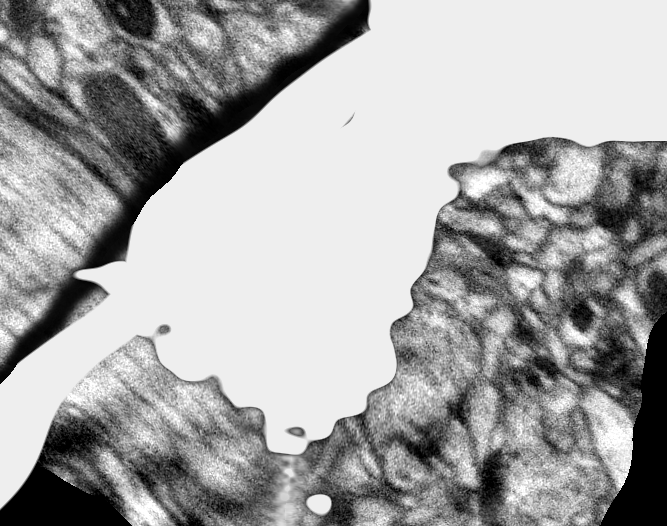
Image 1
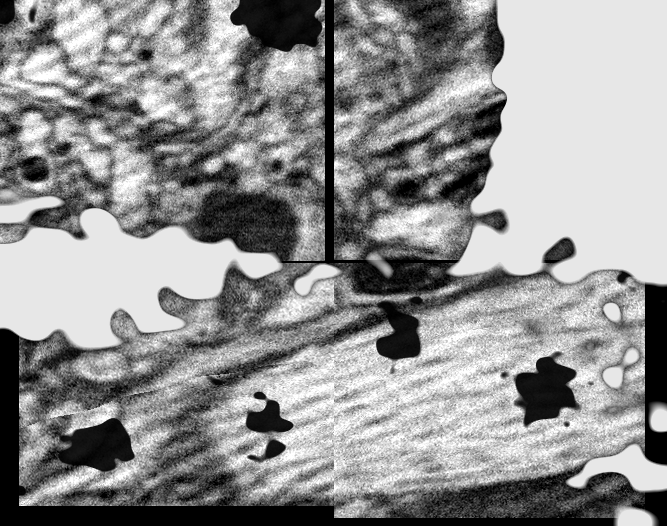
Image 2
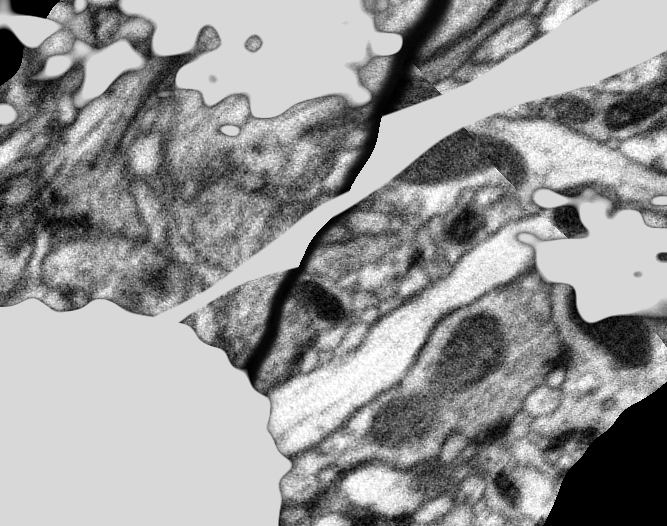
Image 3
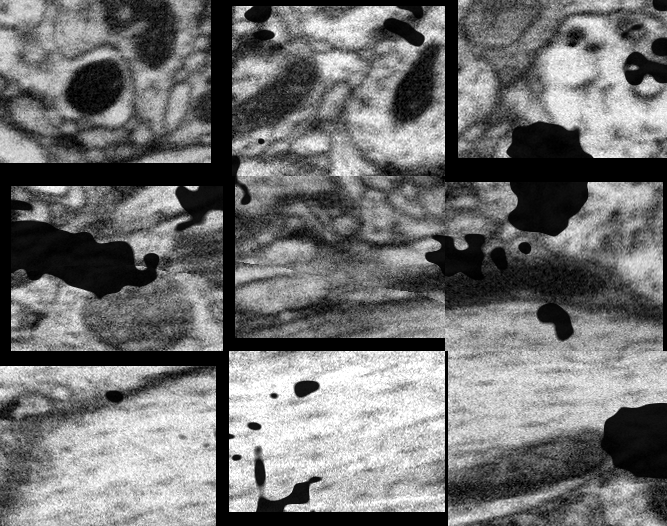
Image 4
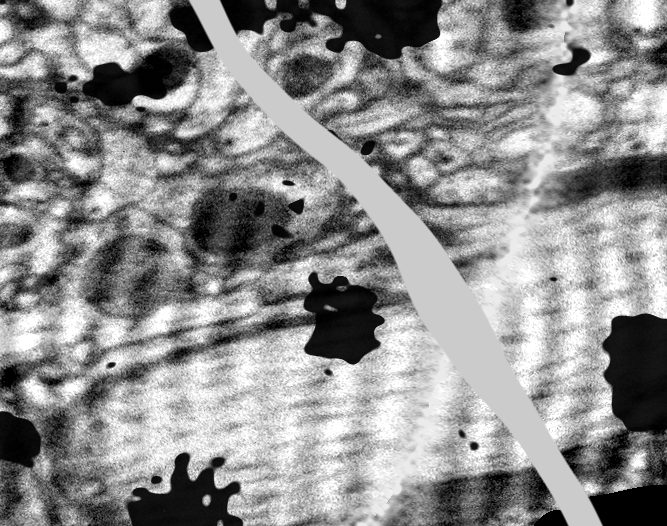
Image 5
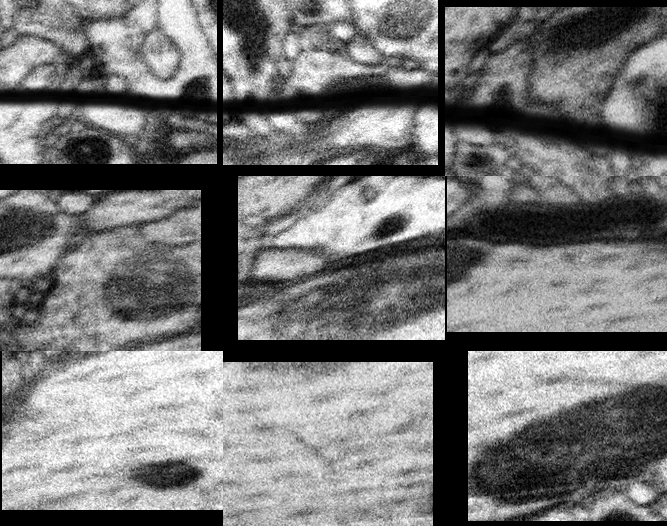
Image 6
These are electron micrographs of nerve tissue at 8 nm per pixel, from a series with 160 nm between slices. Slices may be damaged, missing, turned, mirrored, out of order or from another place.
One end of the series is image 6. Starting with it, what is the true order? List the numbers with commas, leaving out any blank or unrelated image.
6, 4, 5, 2, 1, 3

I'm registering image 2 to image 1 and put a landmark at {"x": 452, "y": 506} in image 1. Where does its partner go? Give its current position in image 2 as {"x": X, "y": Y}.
{"x": 49, "y": 374}

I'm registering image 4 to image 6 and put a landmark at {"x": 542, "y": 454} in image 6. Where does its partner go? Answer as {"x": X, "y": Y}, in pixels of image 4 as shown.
{"x": 459, "y": 476}

